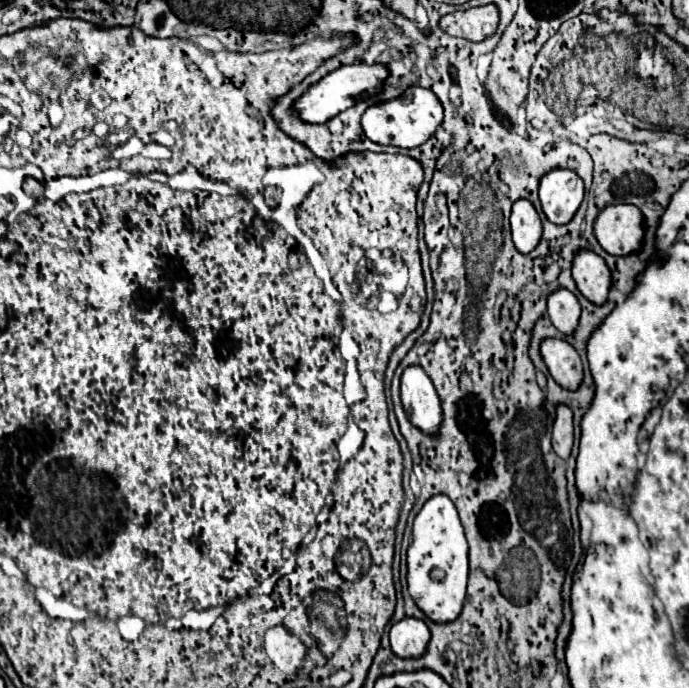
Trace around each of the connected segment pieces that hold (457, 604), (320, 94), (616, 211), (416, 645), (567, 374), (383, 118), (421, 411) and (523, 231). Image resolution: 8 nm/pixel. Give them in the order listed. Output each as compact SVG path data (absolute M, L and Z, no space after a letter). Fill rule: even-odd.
M444 494L432 496L414 520L414 542L408 548L408 590L414 598L416 606L434 622L452 622L458 618L464 598L466 598L466 580L468 580L468 542L464 538L464 530L458 518L458 512L452 500ZM442 570L444 576L440 580L432 580L432 572Z
M352 64L352 66L340 66L338 70L326 74L316 84L312 84L298 100L292 104L292 112L296 112L298 120L306 124L326 124L342 110L354 106L362 98L372 96L380 90L384 78L388 76L388 70L384 66L368 66L368 64Z
M614 204L598 212L594 236L608 254L630 254L640 248L644 230L640 210L632 204Z
M404 618L390 630L390 646L392 652L400 658L416 658L424 654L430 642L430 630L424 620Z
M544 338L540 344L540 354L550 370L550 376L568 390L576 390L582 382L582 362L578 352L558 338Z
M412 86L402 96L392 98L388 102L374 102L362 114L362 132L368 140L376 144L392 144L398 148L416 148L424 144L442 122L442 104L434 96L434 92Z
M422 366L404 368L400 396L410 422L426 434L434 434L440 426L440 398Z
M520 198L512 204L510 228L512 228L512 240L522 254L528 254L530 250L536 248L536 242L540 240L542 234L542 224L530 200Z

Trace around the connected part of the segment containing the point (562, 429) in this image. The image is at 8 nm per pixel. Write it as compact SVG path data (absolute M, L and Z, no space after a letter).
M558 404L556 406L556 420L554 420L554 452L566 460L570 456L572 442L574 442L572 410L564 404Z

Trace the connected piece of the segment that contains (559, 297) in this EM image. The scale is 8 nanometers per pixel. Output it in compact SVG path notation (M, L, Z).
M558 288L548 296L548 316L562 334L572 334L580 318L580 302L568 288Z

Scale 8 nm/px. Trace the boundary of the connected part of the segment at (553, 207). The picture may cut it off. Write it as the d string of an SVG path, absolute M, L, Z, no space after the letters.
M552 168L540 178L538 192L546 218L556 224L566 224L572 220L582 202L584 184L576 172Z

